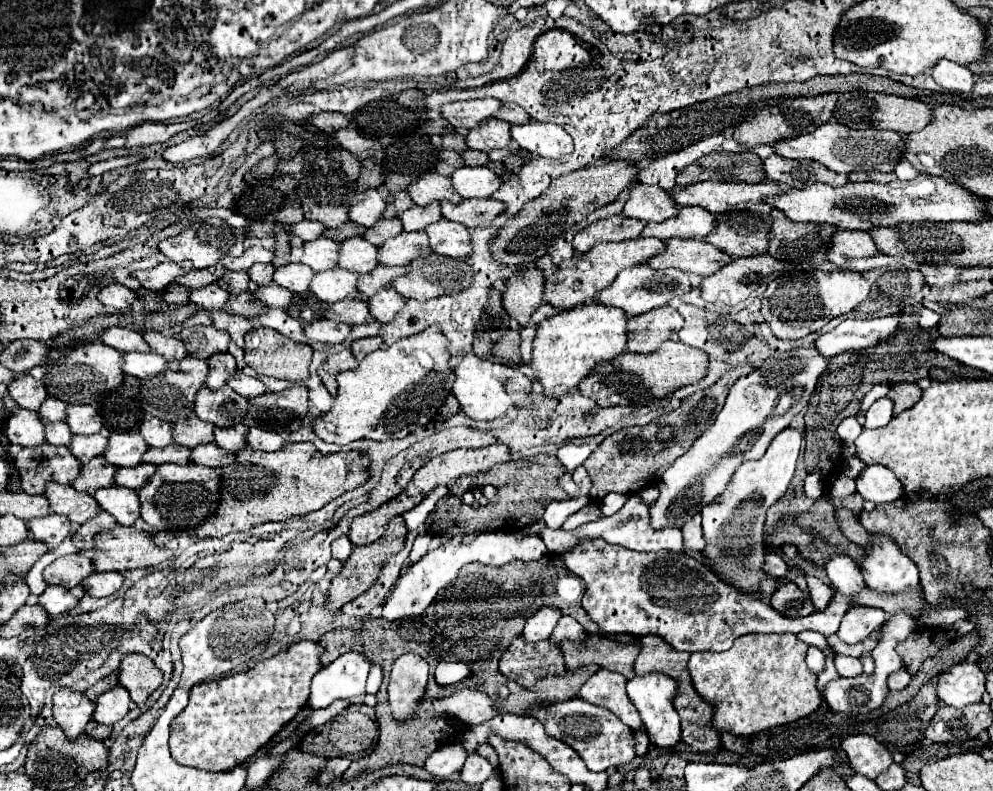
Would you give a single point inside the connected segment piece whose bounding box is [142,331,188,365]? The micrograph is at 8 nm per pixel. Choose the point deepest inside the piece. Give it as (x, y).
(172, 349)

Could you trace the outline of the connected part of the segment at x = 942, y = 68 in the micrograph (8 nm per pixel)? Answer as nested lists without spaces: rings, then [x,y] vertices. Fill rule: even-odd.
[[[938,59],[938,63],[930,69],[930,75],[948,93],[970,93],[976,81],[974,73],[966,65],[958,65],[948,59]]]

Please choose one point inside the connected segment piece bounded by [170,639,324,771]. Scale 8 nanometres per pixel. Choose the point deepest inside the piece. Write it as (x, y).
(227, 720)

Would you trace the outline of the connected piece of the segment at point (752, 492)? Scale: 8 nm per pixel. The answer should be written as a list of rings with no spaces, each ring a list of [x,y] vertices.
[[[786,427],[774,437],[762,459],[742,463],[734,471],[726,491],[718,495],[714,503],[708,503],[702,509],[702,529],[708,541],[704,555],[708,557],[708,563],[720,575],[720,579],[728,585],[736,585],[742,593],[754,593],[760,581],[766,577],[766,573],[762,571],[766,555],[762,543],[766,511],[786,493],[794,475],[800,443],[802,431],[798,427]]]

